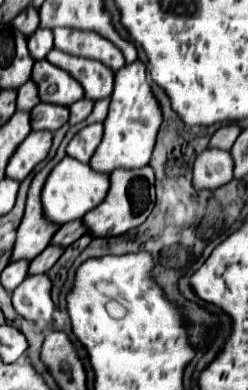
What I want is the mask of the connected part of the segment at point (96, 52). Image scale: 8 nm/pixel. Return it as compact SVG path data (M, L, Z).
M56 29L54 31L54 47L68 55L96 59L112 71L124 67L122 53L104 37L86 31L72 31L72 29Z

